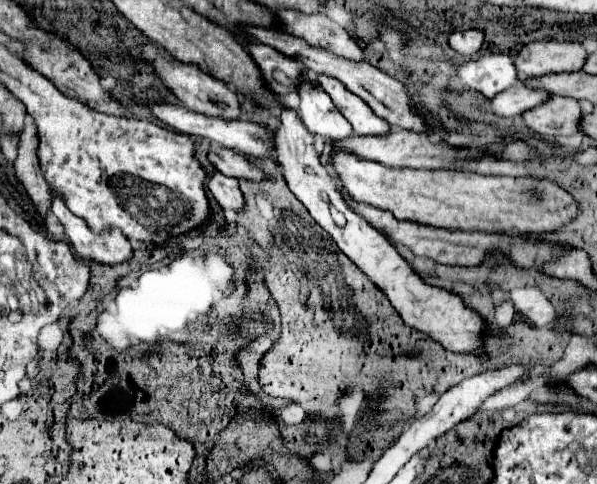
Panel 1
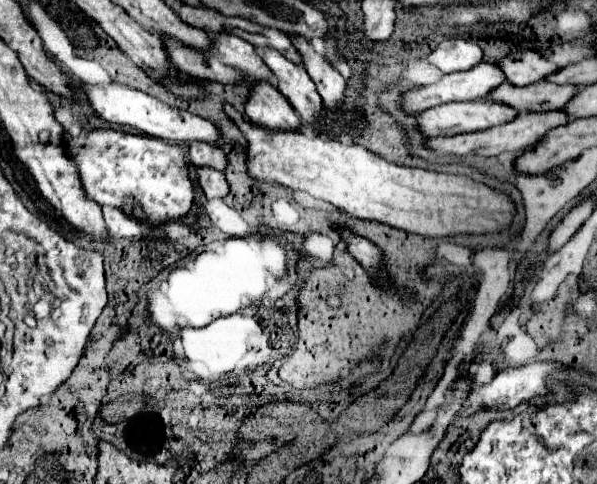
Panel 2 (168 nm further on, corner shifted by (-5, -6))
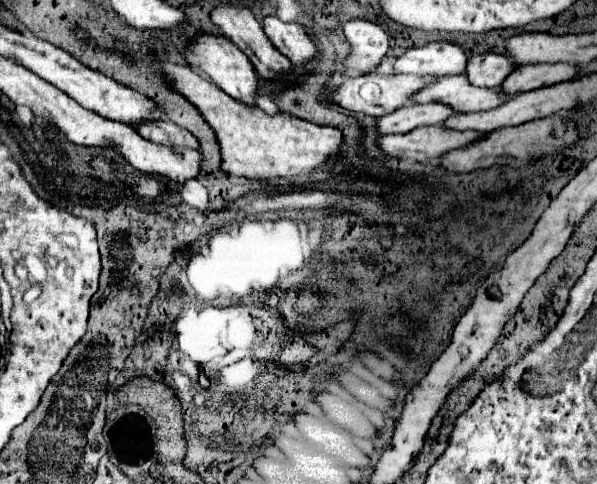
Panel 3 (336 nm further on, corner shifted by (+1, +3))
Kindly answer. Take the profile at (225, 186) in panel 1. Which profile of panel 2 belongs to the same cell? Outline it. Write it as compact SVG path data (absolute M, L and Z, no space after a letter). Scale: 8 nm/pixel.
M201 167L197 169L197 175L207 199L225 199L229 195L229 183L221 171Z

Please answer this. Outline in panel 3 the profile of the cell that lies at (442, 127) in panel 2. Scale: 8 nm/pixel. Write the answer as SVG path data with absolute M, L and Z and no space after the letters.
M411 104L401 106L391 114L377 118L377 132L385 134L405 134L419 126L437 126L445 116L451 116L449 108L443 104Z

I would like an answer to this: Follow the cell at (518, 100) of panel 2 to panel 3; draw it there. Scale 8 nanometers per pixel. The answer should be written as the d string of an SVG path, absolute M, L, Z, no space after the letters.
M465 74L445 76L411 96L415 104L439 102L449 106L453 112L481 112L489 108L497 108L501 102L509 100L509 96L497 96L497 88L473 88Z

